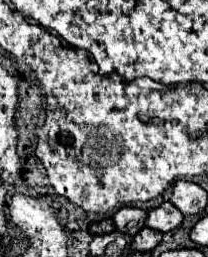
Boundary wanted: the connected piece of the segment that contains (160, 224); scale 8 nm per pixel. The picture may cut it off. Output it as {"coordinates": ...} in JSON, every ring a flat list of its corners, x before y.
{"coordinates":[[164,202,158,208,148,212,146,226,154,228,158,232,170,232,170,230,174,230,174,228,178,228,182,224,182,218,184,216,170,202]]}

